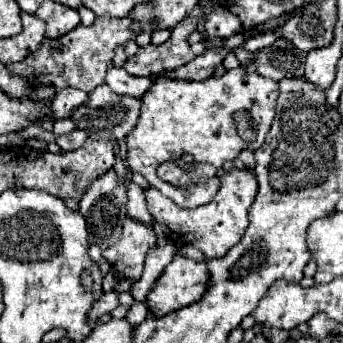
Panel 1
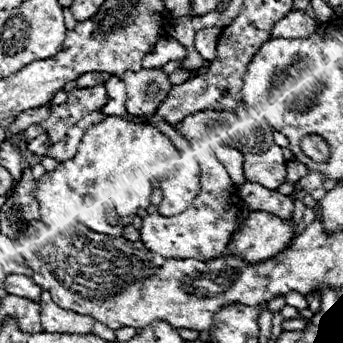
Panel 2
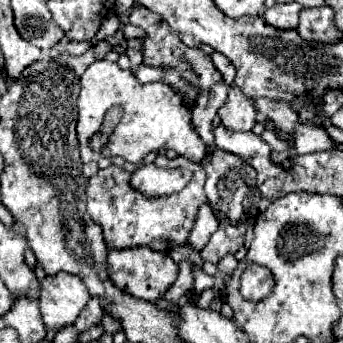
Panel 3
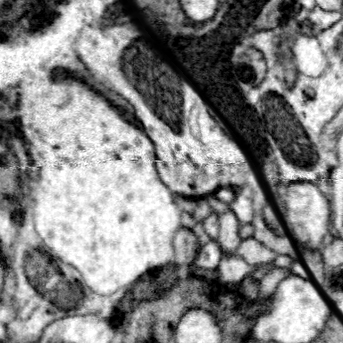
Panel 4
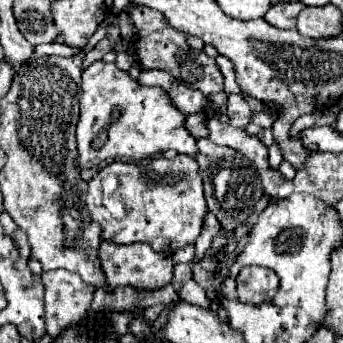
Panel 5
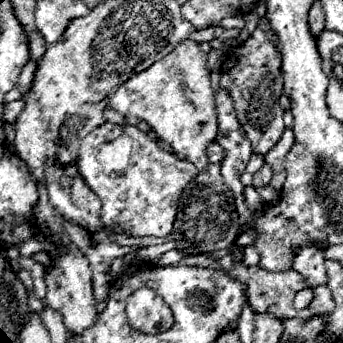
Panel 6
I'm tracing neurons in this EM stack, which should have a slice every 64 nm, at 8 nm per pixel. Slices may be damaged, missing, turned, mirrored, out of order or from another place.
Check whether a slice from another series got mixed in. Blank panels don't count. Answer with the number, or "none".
4

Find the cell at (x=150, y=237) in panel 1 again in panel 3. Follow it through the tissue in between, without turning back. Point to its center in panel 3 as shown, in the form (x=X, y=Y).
(x=220, y=244)

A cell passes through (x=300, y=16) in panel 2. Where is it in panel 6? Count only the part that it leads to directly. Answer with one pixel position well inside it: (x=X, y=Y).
(x=267, y=331)

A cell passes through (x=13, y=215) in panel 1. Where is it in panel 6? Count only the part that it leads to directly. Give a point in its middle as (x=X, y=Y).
(x=205, y=303)

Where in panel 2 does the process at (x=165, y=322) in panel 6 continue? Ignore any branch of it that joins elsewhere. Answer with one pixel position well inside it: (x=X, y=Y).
(x=314, y=146)

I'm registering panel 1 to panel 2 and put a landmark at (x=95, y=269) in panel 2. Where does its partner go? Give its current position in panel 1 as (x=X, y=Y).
(x=299, y=149)

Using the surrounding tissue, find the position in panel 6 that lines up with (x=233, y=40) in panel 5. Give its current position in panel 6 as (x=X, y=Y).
(x=309, y=124)

